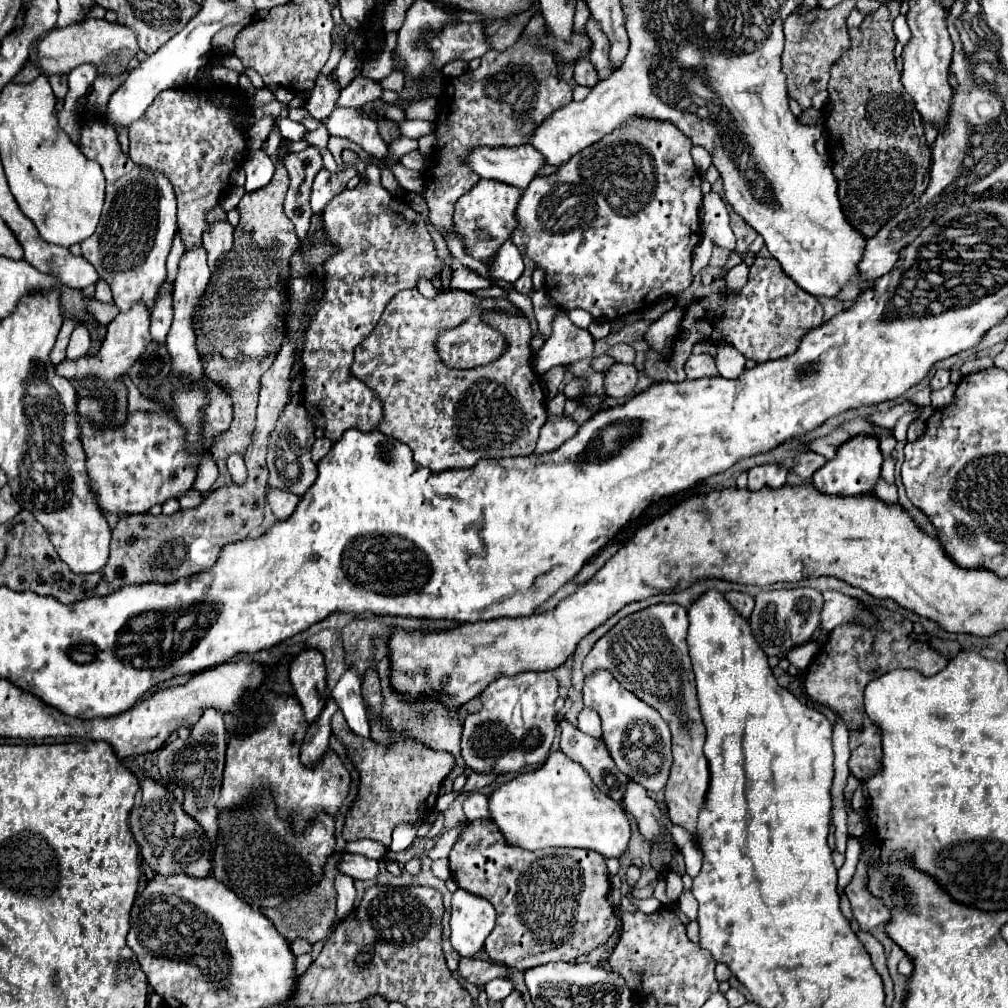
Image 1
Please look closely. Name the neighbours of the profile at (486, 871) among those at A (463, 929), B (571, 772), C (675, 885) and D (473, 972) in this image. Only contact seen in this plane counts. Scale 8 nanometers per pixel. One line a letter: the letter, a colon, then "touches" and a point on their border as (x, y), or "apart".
A: touches (487, 901)
B: touches (543, 848)
C: apart
D: touches (501, 962)

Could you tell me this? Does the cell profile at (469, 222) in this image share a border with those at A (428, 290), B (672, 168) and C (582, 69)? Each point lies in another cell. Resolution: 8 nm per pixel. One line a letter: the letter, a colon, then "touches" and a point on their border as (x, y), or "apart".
A: apart
B: touches (515, 216)
C: apart

